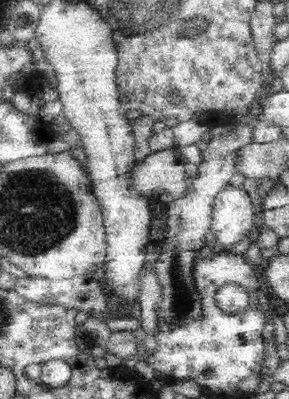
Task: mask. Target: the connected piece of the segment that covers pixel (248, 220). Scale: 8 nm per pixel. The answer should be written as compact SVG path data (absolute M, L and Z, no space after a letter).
M225 185L212 203L209 233L215 234L220 251L229 252L254 227L256 201L241 185Z

